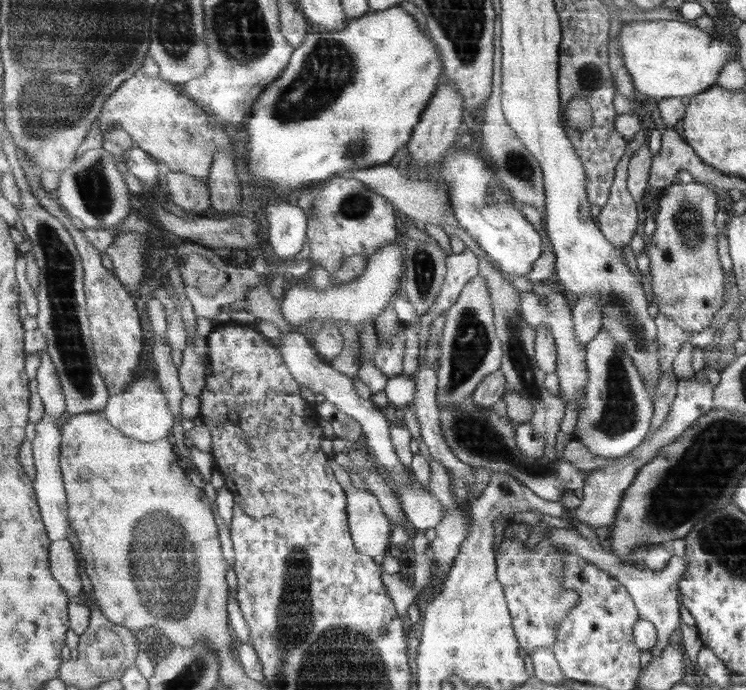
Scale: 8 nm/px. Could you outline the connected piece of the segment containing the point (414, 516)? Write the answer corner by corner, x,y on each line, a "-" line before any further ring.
421,486
399,487
396,489
400,497
407,523
415,530
437,528
443,521
445,508
429,489

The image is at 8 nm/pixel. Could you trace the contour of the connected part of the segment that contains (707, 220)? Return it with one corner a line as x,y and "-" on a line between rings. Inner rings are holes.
701,183
670,184
659,194
655,214
655,229
644,242
648,262
651,290
658,312
663,313
685,332
696,333
709,326
713,315
722,305
724,274
716,251
716,228
713,223
718,198
711,187

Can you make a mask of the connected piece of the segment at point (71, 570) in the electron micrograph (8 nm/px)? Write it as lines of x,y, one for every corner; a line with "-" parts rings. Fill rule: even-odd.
68,538
63,541
53,541
50,546
50,564
53,576
70,598
84,596
77,557
78,554
75,554

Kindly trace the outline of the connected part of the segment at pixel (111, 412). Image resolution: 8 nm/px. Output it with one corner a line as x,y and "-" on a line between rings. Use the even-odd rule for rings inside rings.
149,367
144,372
143,376
133,380
133,384
123,394
115,394
110,397
109,403
107,403
107,407
102,413
109,420
109,424
121,429
125,436
140,442
153,443
171,438
175,420
173,420
173,412
169,408
169,400
165,397
155,369
153,370

